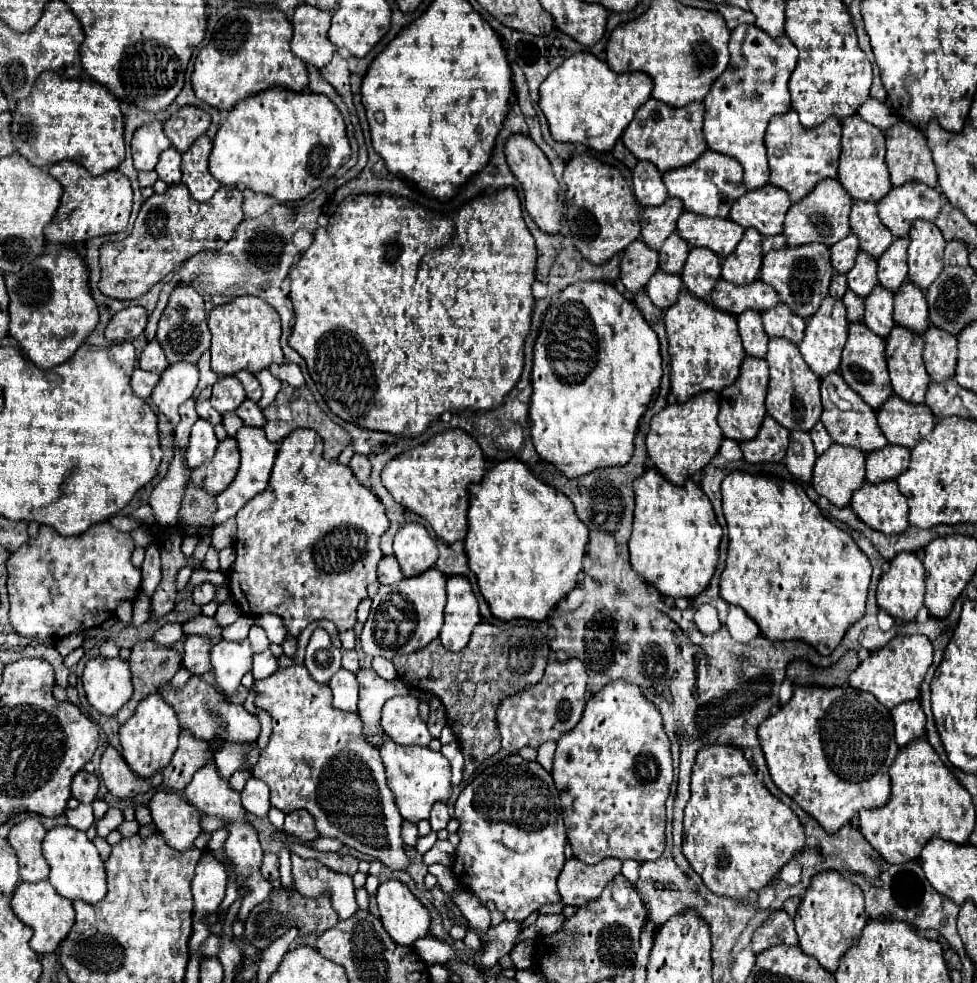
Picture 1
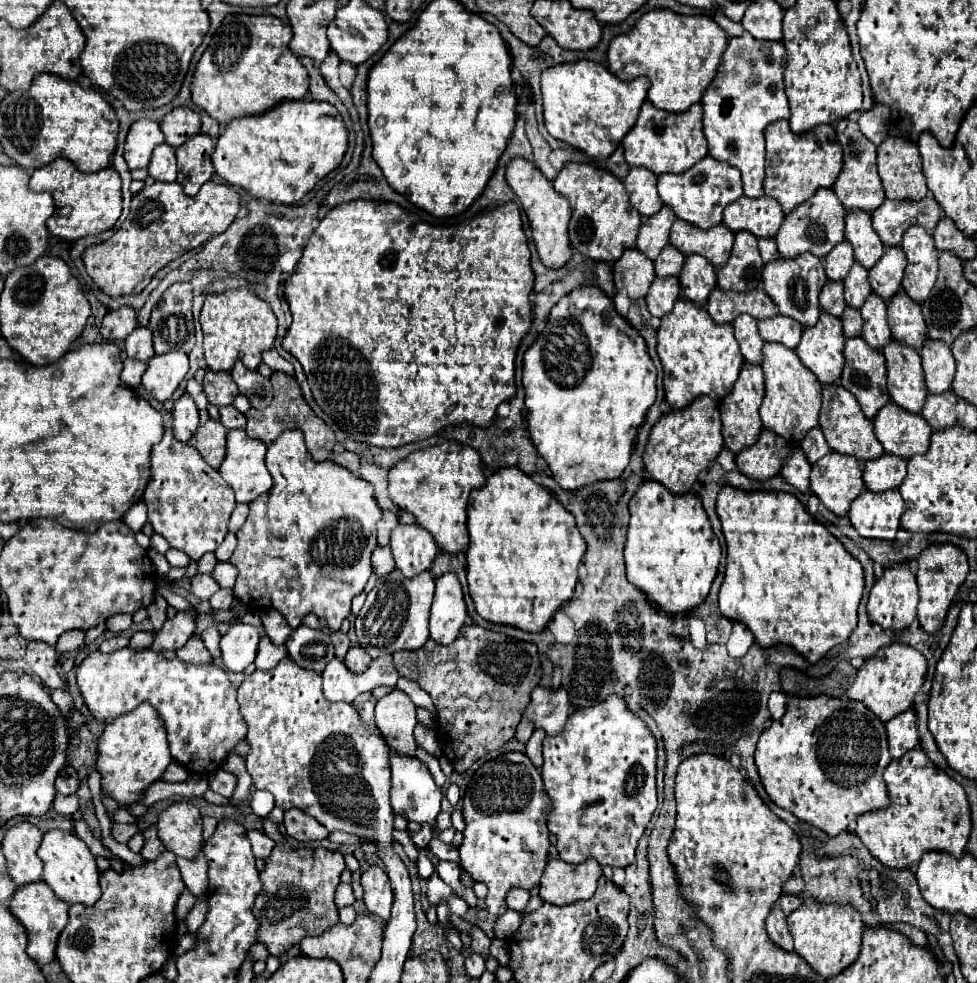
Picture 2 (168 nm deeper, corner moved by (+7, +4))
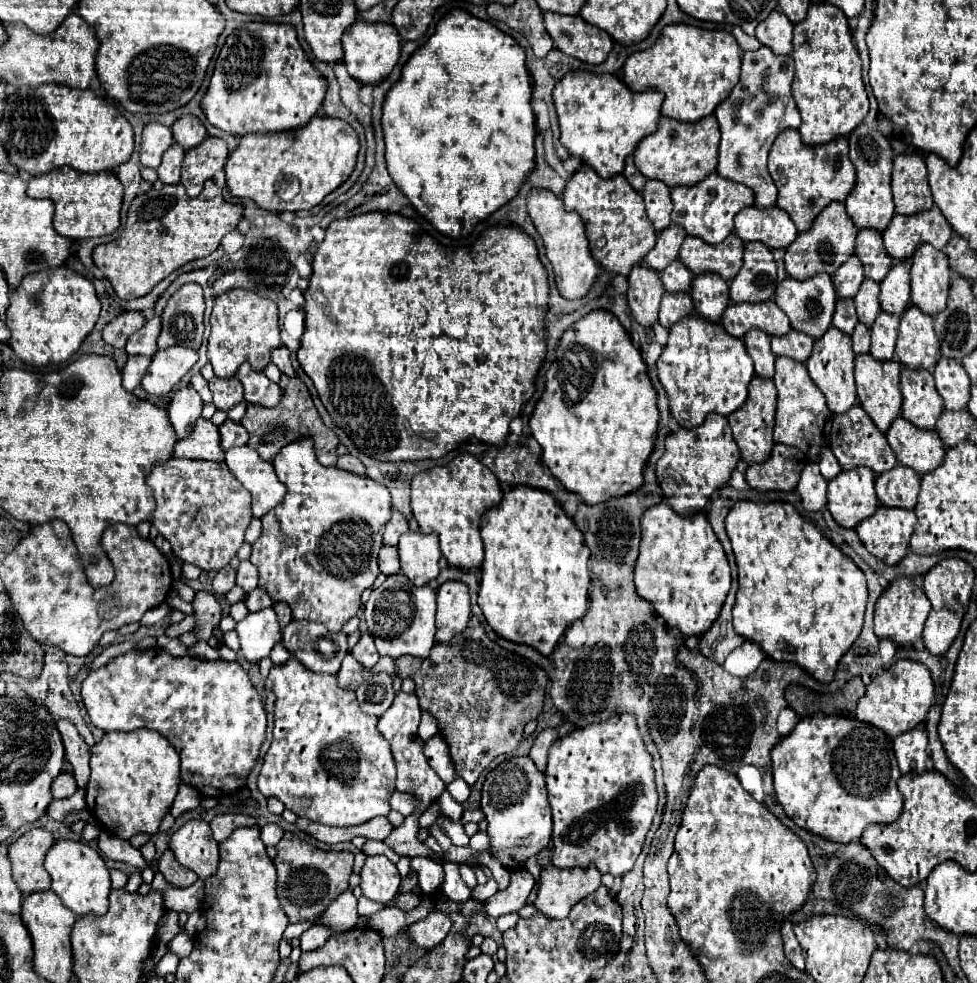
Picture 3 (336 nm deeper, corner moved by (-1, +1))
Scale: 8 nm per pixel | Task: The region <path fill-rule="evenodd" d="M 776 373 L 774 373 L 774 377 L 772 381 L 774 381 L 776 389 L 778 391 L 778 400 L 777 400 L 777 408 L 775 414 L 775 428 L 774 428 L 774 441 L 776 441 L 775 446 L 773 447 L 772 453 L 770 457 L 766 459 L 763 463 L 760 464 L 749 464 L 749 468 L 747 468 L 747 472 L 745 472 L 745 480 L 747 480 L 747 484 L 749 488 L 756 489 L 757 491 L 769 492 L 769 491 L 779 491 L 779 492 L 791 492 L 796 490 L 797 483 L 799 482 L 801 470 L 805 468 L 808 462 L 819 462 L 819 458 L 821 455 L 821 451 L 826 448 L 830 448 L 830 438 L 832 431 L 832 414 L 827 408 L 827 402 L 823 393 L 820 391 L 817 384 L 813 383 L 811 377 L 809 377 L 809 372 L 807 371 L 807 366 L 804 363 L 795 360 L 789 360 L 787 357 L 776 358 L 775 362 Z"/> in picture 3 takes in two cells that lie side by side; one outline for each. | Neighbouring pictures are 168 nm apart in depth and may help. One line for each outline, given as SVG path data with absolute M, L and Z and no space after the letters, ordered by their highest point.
M787 357L776 358L774 381L778 391L775 414L774 441L796 447L808 462L819 462L821 451L830 448L832 414L817 384L813 383L807 366Z
M776 443L770 457L760 464L749 464L745 480L757 491L791 492L796 490L801 470L808 461L796 447Z

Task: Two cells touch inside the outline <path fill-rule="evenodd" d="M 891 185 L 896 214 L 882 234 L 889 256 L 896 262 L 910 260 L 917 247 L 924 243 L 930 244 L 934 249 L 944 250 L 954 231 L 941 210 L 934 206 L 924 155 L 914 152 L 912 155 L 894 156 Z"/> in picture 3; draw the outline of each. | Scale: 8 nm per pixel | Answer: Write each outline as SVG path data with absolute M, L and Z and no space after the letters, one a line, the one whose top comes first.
M922 153L894 156L891 185L896 214L915 215L934 206Z
M933 206L915 215L895 214L883 231L882 239L889 256L898 262L913 258L917 247L924 243L944 250L953 235L954 231L941 210Z

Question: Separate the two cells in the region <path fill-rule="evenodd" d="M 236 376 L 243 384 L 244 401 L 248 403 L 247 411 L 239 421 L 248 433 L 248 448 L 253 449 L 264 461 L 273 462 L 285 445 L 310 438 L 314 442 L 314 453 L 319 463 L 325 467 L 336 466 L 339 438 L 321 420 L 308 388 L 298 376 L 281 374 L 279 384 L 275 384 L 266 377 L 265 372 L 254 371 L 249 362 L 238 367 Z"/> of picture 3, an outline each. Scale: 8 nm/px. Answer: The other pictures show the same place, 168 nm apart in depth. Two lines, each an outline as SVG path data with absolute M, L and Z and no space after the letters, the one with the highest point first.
M249 362L238 367L237 379L244 388L244 401L264 407L274 407L281 399L281 388L266 377L265 372L254 371Z
M281 374L278 387L281 388L281 399L277 405L264 407L264 405L248 403L247 411L239 421L248 433L248 448L253 449L264 461L273 462L277 453L285 445L298 439L310 438L314 442L314 453L319 463L325 467L336 466L339 438L321 420L305 383L298 376L288 377Z

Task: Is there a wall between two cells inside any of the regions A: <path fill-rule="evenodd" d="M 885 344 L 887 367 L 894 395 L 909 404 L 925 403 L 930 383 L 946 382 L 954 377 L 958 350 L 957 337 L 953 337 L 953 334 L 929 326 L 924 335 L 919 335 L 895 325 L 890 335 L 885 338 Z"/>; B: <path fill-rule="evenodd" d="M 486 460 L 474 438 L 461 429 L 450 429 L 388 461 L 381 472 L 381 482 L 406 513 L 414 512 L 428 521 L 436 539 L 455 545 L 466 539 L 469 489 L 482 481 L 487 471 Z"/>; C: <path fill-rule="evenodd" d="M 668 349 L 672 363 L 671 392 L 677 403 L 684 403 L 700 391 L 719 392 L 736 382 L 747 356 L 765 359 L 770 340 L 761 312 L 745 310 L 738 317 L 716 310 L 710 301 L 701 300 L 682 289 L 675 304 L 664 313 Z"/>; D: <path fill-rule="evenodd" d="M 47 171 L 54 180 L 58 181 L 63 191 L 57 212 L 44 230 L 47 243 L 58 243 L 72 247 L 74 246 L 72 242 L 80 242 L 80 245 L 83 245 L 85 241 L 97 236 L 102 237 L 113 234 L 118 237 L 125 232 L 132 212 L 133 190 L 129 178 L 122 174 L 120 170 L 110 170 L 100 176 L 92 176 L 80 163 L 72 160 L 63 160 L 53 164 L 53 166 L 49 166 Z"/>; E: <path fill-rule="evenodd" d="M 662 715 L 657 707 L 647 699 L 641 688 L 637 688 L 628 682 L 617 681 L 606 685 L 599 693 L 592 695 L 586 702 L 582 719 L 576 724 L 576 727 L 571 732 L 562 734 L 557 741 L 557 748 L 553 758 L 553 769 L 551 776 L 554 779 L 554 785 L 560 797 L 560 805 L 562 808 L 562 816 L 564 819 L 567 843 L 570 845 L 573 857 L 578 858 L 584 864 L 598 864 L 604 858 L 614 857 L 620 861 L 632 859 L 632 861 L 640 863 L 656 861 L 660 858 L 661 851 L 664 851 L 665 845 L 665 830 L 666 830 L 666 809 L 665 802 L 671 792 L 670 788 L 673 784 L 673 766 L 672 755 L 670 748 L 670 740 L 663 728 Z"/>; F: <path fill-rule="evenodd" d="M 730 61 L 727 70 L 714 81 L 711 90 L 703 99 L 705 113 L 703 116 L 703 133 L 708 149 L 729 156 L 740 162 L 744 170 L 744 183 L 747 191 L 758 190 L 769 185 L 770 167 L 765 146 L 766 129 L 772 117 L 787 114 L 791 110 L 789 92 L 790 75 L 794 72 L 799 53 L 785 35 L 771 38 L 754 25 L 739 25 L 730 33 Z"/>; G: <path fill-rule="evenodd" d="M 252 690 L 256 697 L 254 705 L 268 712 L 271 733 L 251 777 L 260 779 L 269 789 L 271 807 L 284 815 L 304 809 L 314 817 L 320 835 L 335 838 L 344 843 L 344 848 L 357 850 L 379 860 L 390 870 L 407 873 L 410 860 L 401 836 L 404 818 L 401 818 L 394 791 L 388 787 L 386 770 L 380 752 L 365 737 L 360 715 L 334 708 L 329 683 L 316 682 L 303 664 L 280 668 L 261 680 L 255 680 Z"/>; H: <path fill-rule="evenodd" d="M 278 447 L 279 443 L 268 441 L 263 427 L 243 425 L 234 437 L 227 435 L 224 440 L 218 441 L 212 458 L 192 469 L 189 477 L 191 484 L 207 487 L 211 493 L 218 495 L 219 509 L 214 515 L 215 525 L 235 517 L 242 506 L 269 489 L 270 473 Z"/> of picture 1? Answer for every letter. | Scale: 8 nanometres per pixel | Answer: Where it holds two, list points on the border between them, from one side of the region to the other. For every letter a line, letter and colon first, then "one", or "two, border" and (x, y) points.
A: two, border (922, 335), (923, 364), (932, 382)
B: one
C: two, border (736, 317), (735, 321), (742, 349), (747, 355)
D: one
E: one
F: one
G: one
H: two, border (234, 437), (239, 453), (239, 465), (232, 479), (218, 496)

